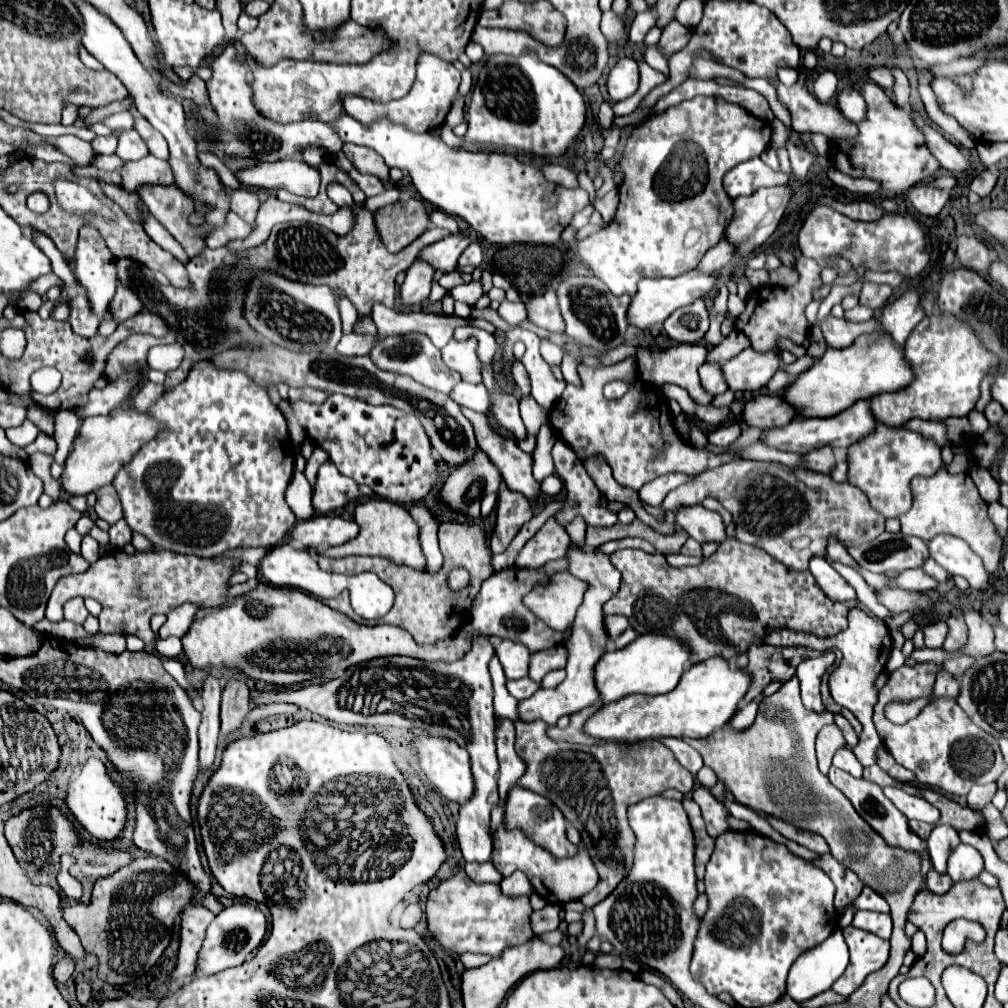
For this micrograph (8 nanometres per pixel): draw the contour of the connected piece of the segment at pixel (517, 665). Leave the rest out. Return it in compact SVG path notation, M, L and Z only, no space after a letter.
M490 637L490 643L494 647L494 651L498 651L498 659L504 667L504 673L508 679L520 679L528 675L528 663L530 663L530 651L520 645L520 643L512 643L508 639L500 639L500 637Z

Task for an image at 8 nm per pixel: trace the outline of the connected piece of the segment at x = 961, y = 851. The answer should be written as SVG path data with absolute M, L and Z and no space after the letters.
M960 843L948 859L948 875L952 881L970 881L984 871L982 855L972 847Z

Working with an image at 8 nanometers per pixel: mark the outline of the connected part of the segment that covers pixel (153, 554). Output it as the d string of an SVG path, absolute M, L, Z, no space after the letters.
M162 547L136 551L134 555L128 555L122 549L112 549L84 573L66 575L56 583L48 601L46 619L60 621L62 605L76 595L92 597L102 605L102 613L98 616L100 632L136 635L146 645L152 645L156 641L156 635L150 629L152 615L168 615L172 609L184 603L194 603L200 609L210 609L226 603L230 589L228 579L232 573L236 573L240 563L240 559L202 559L196 555L174 553Z

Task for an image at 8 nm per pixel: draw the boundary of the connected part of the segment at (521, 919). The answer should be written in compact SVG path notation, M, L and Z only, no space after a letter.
M464 871L442 881L426 899L426 923L432 937L452 953L486 953L500 957L506 947L522 945L534 937L530 929L528 897L508 897L496 883L476 883Z

